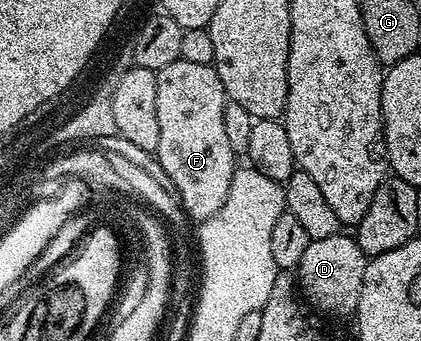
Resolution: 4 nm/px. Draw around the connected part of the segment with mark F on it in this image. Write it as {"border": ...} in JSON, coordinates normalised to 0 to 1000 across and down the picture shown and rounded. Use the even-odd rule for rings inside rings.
{"border":[[[416,176],[404,182],[404,194],[385,194],[385,205],[371,214],[371,238],[375,240],[375,428],[366,455],[378,463],[385,499],[394,499],[394,510],[404,522],[409,551],[423,578],[425,607],[449,622],[466,642],[466,651],[496,645],[506,628],[527,604],[527,592],[537,592],[537,569],[546,557],[546,522],[561,504],[565,490],[563,449],[553,446],[544,411],[537,408],[537,378],[527,361],[527,323],[532,320],[534,276],[527,240],[518,229],[511,196],[504,188],[482,188],[480,182],[442,182],[439,176]]]}

